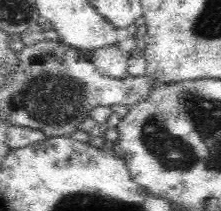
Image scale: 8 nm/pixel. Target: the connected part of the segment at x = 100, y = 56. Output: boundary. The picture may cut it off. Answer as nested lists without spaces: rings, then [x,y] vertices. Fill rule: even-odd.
[[[117,45],[91,52],[90,66],[93,72],[104,77],[124,80],[130,76],[128,72],[128,55]]]

